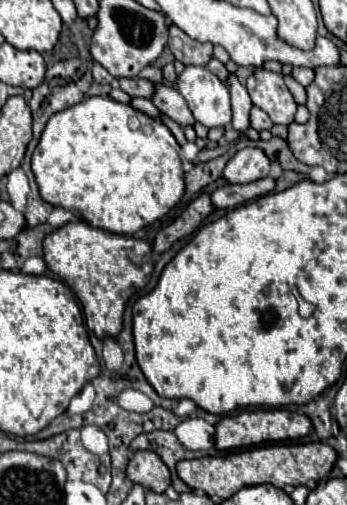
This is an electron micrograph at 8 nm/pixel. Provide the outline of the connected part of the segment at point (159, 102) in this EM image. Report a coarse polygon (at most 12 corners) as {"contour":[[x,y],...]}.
{"contour":[[154,85],[152,103],[178,125],[194,125],[184,97]]}

